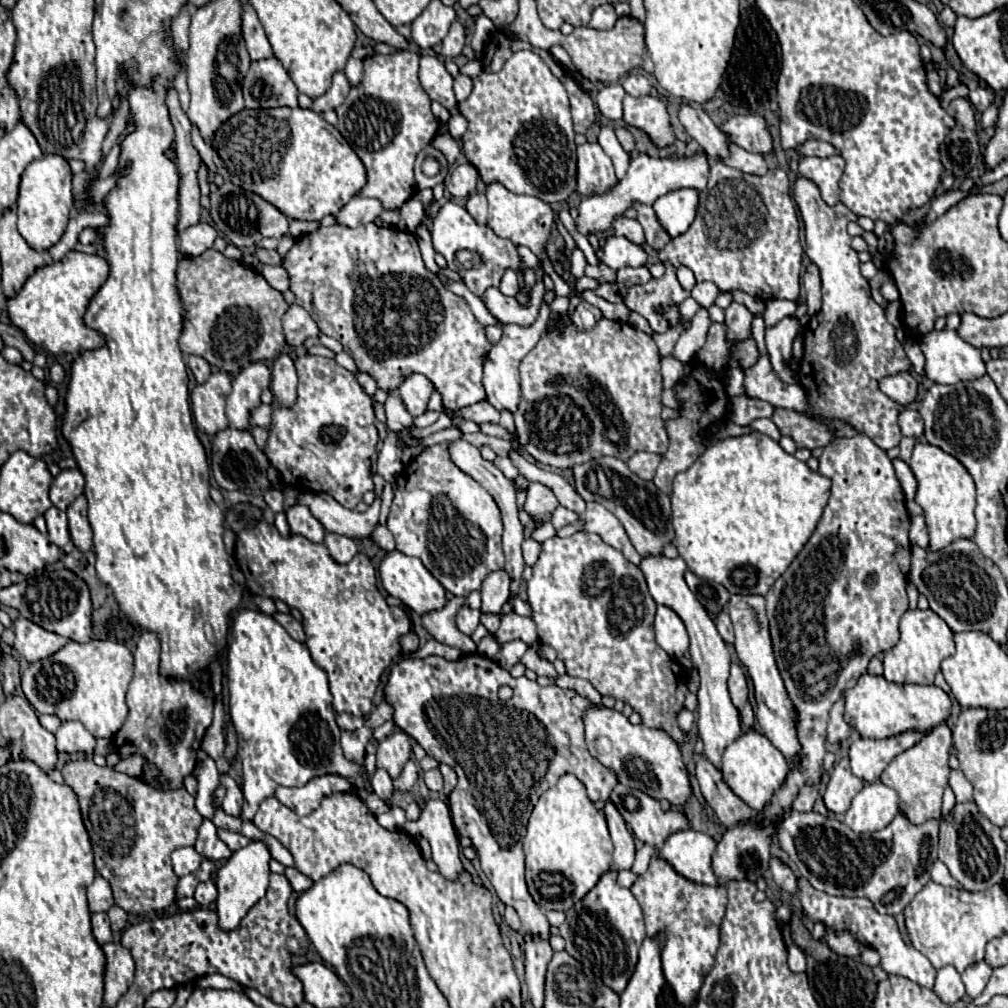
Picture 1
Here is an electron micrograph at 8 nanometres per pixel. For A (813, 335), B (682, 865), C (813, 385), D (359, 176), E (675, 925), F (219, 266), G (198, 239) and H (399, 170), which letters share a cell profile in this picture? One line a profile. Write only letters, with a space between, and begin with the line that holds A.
A C
B
D
E
F
G
H

